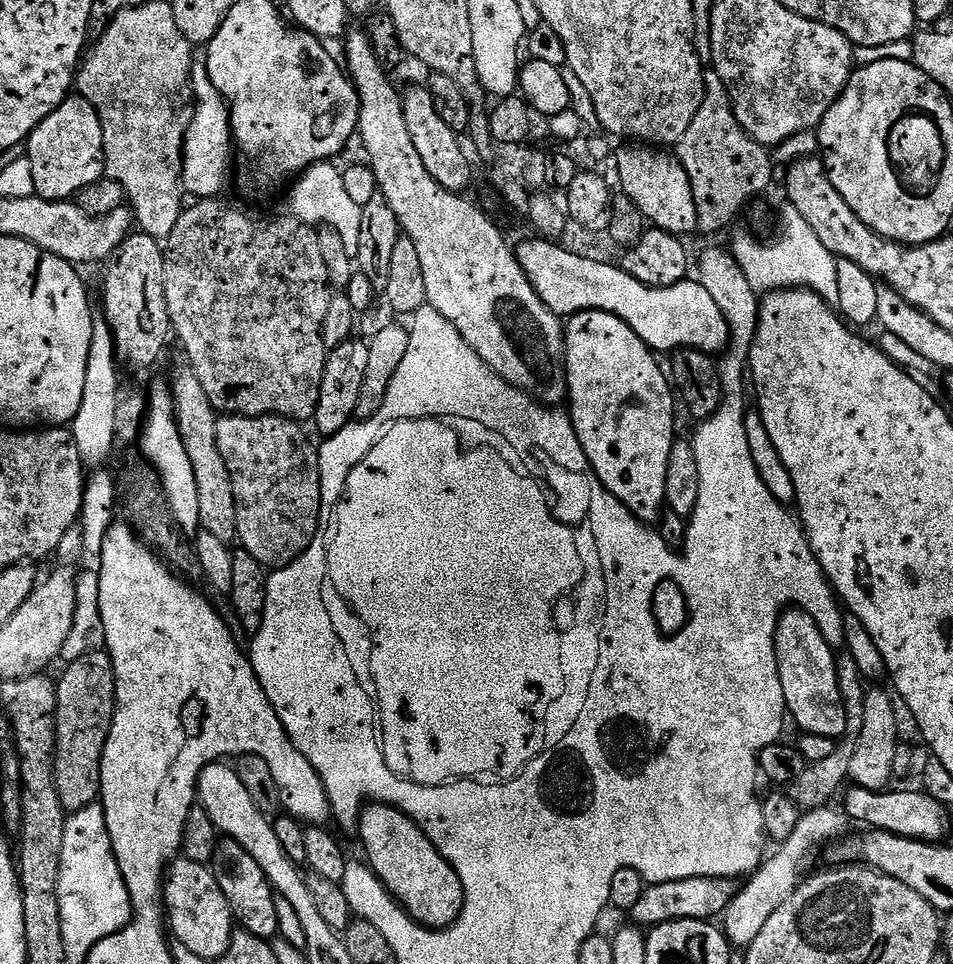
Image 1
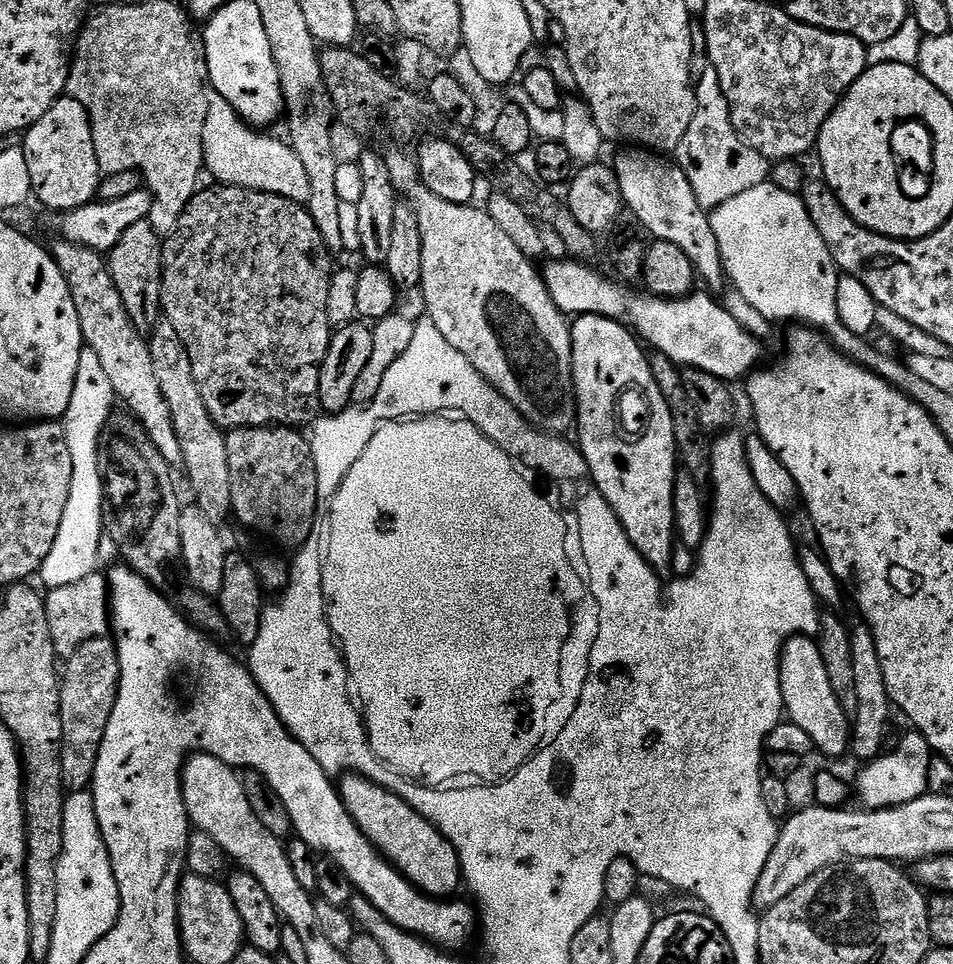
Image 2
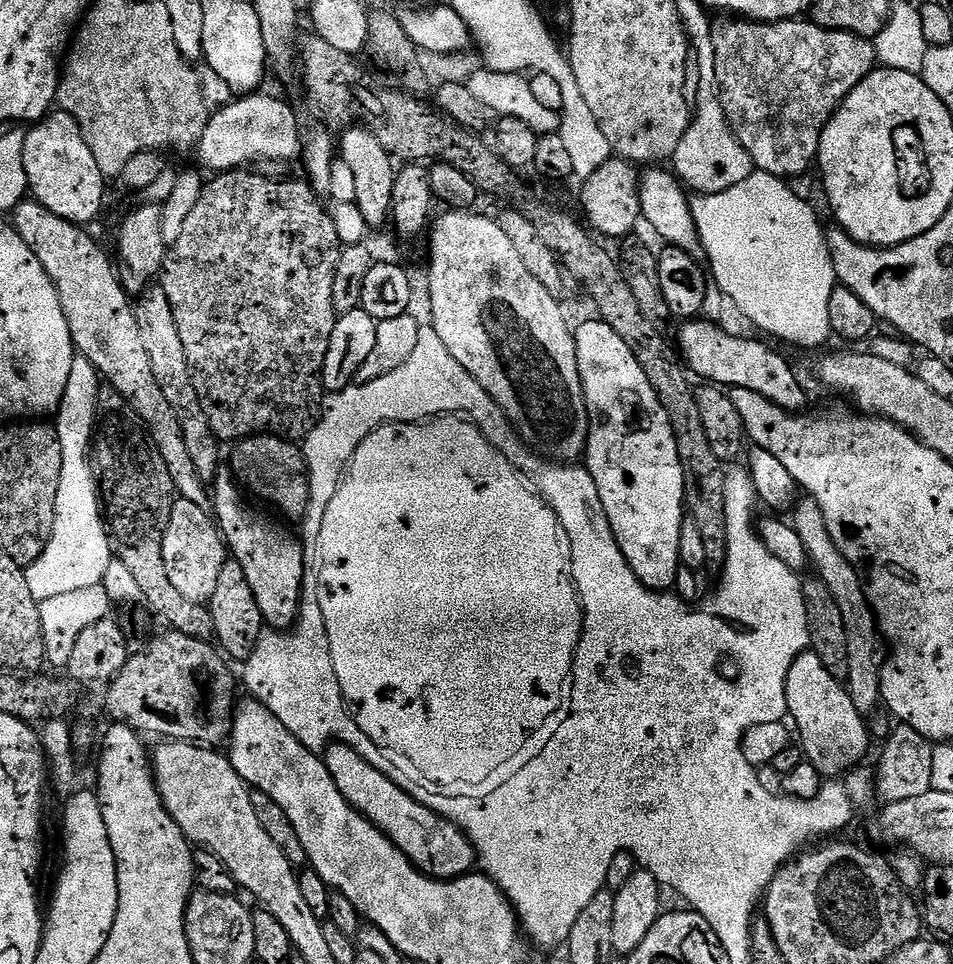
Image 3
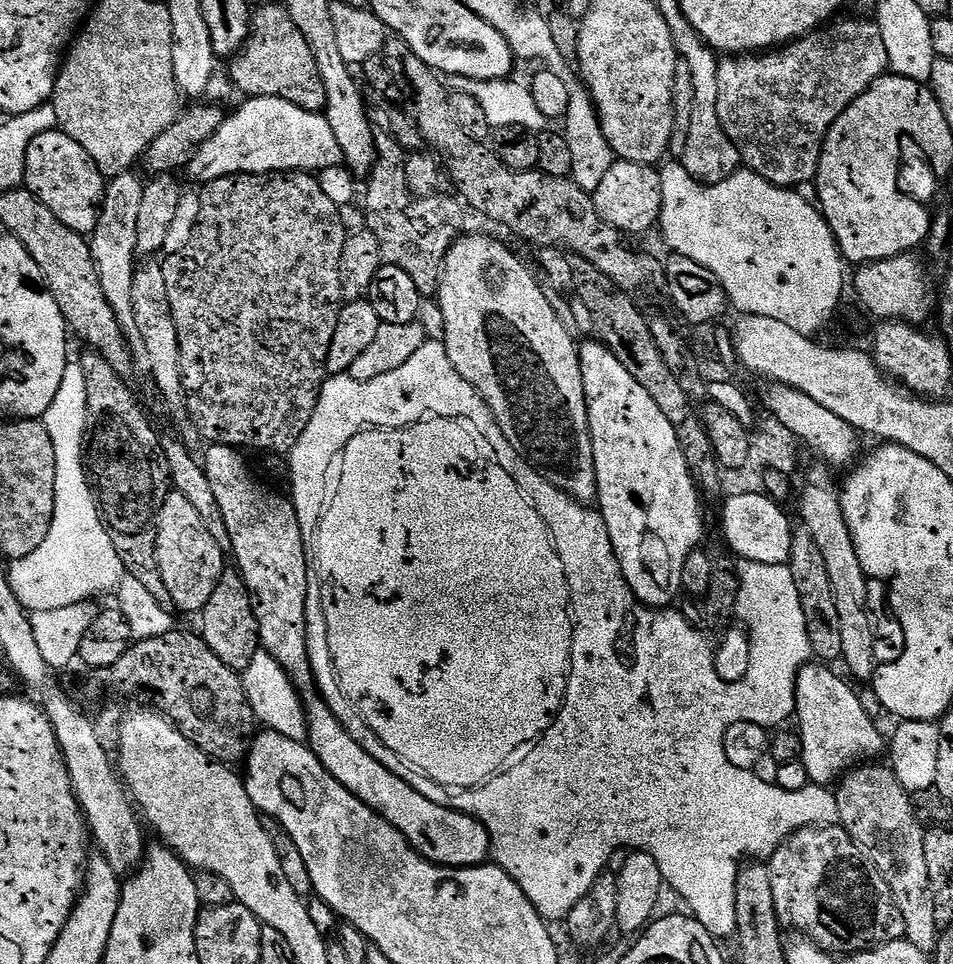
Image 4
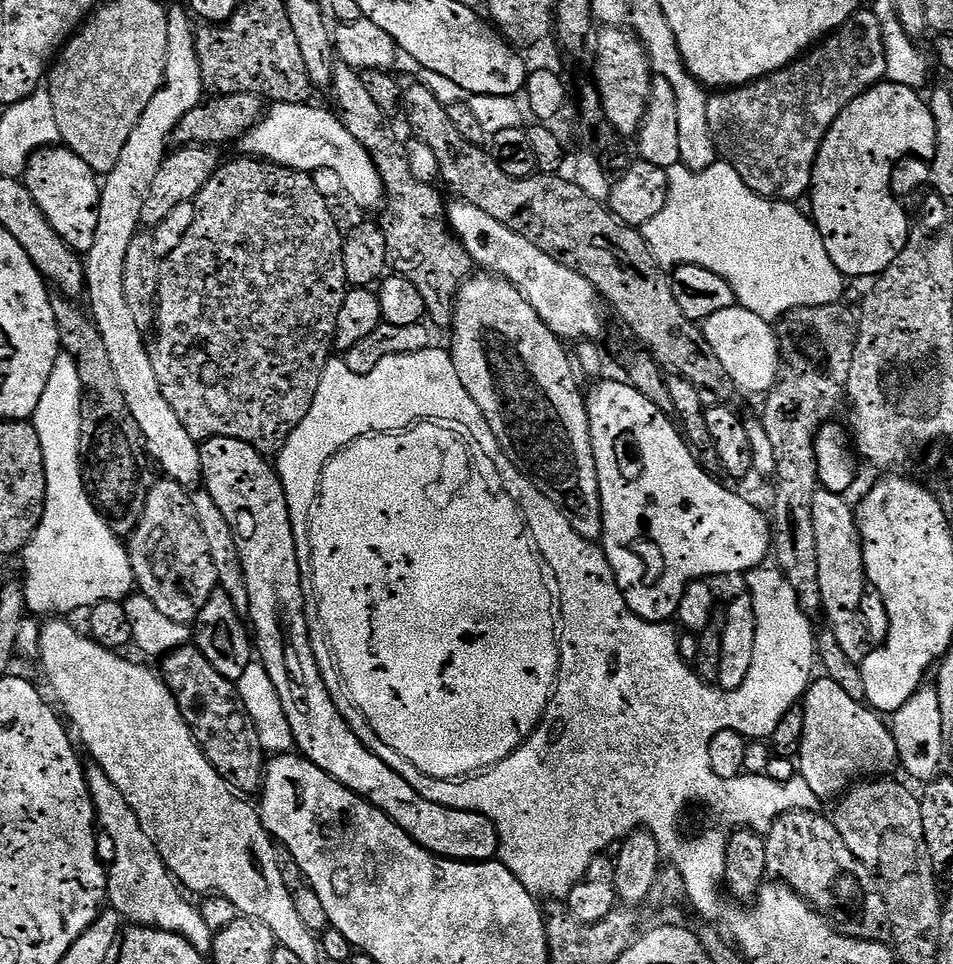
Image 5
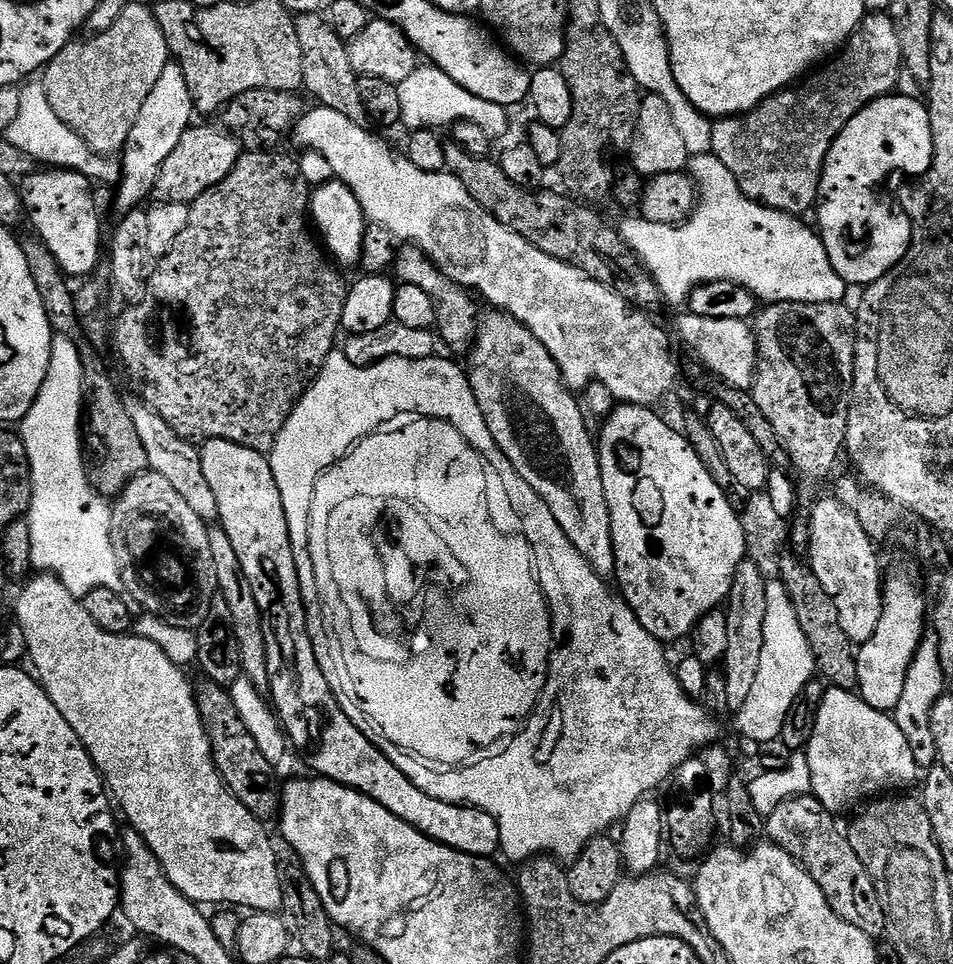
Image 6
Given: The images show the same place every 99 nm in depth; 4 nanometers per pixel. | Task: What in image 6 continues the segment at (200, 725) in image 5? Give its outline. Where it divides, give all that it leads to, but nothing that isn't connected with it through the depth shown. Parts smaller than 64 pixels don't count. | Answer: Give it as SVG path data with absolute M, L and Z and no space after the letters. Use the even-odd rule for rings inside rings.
M197 683L194 691L198 714L202 718L202 726L212 747L214 766L220 771L225 786L232 789L238 802L242 802L242 806L246 806L250 814L254 814L261 822L275 821L280 807L280 792L272 789L276 784L273 761L267 760L262 750L258 750L254 734L246 730L246 722L242 722L242 716L234 706L231 691L223 684L203 683Z

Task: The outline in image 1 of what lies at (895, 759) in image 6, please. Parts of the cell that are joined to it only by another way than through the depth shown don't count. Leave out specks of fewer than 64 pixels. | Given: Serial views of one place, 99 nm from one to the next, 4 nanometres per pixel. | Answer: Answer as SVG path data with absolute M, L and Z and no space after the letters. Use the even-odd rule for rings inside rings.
M795 606L780 613L776 621L776 665L782 678L782 694L787 715L796 719L804 734L843 737L848 731L846 714L838 690L837 653L828 645L829 637L806 614Z

